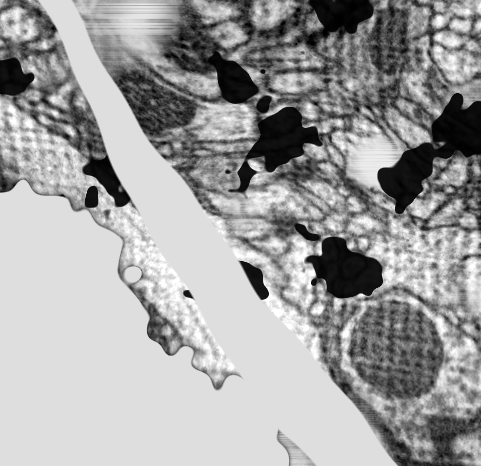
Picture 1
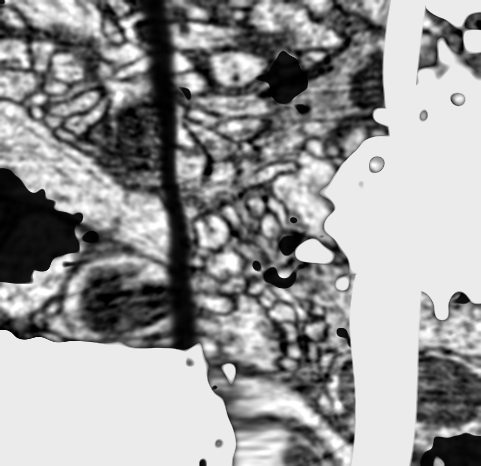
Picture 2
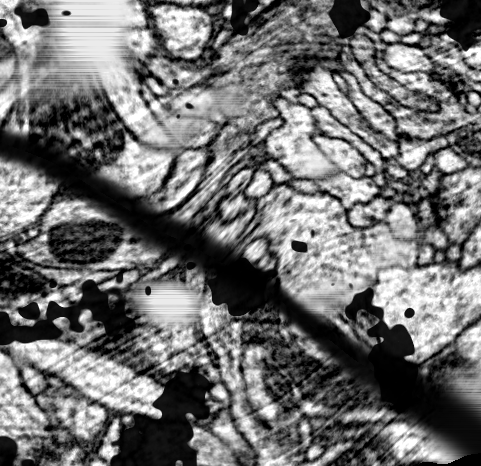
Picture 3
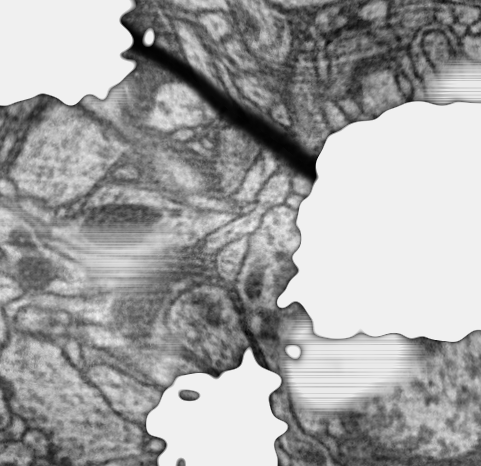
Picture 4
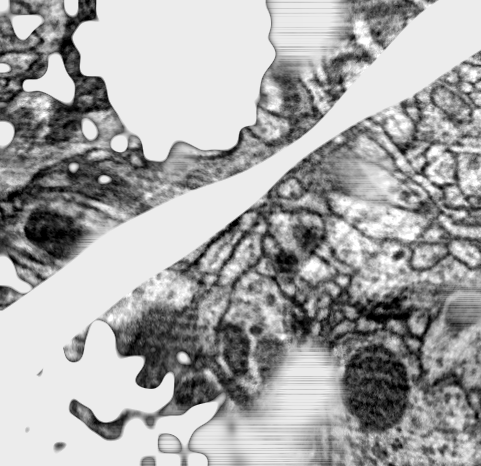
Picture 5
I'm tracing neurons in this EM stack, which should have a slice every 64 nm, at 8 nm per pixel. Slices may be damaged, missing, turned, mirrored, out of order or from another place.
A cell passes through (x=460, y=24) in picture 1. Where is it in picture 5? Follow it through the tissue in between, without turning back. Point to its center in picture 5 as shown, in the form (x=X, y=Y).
(x=467, y=72)

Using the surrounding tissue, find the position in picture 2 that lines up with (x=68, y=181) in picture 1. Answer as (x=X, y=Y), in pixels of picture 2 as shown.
(x=91, y=198)

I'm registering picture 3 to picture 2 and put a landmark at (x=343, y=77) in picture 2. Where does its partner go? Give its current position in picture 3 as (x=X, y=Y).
(x=295, y=25)

